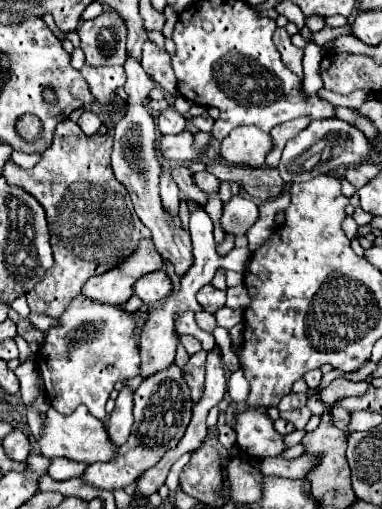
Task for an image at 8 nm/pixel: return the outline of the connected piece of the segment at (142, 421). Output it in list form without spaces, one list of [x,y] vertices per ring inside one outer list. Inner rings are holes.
[[[176,365],[142,381],[142,385],[134,393],[134,425],[128,441],[116,451],[114,459],[106,463],[92,463],[82,475],[84,481],[106,491],[124,489],[126,485],[130,485],[144,471],[154,467],[168,449],[178,445],[190,423],[192,405],[194,403],[190,397],[190,387],[186,385],[182,371]]]

